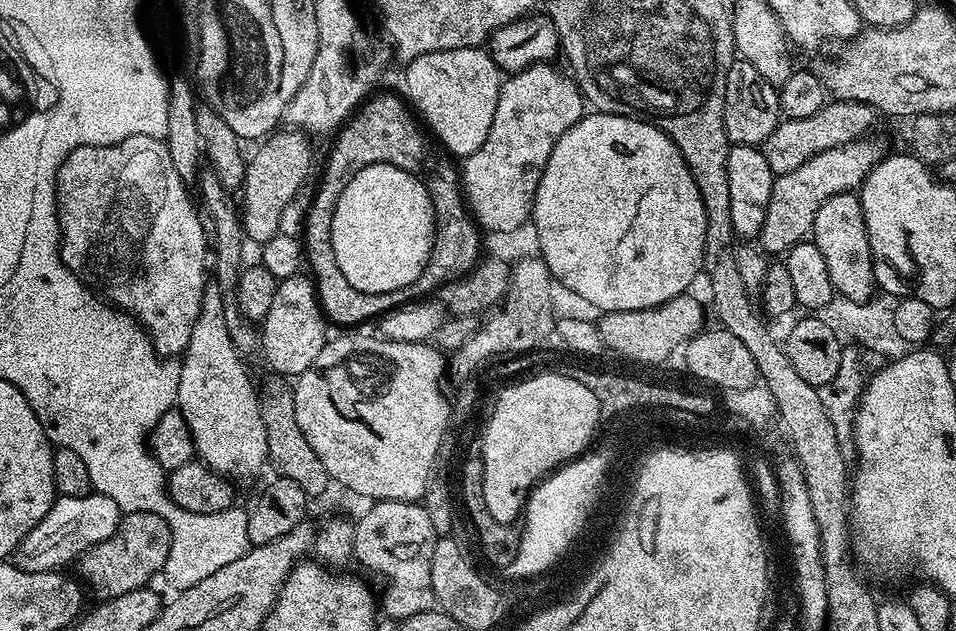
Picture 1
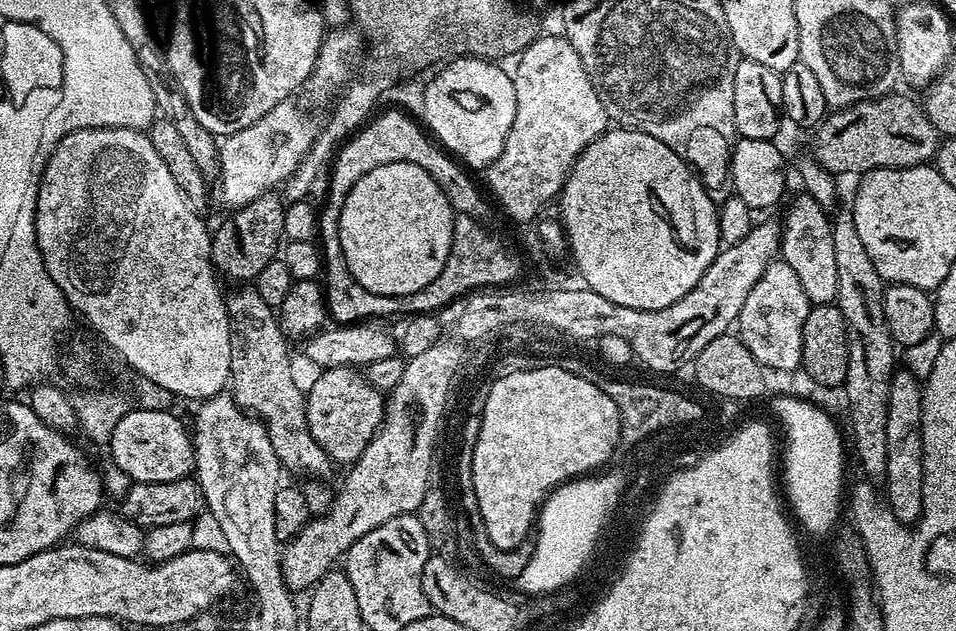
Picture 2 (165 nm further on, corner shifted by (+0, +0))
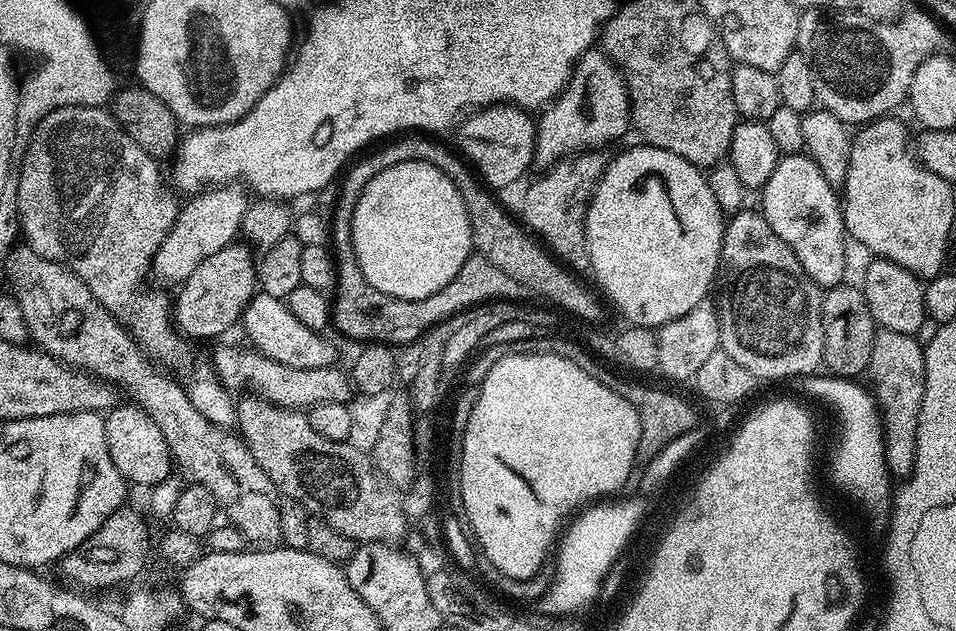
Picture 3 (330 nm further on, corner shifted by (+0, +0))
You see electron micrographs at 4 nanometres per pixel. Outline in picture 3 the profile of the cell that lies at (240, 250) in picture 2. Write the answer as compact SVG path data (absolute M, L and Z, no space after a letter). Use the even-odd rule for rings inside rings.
M244 242L228 244L222 250L218 250L218 254L206 258L206 262L202 262L202 266L198 266L198 270L194 270L194 274L190 274L179 285L178 291L180 293L177 294L176 300L174 296L174 327L181 336L195 342L195 340L212 340L215 336L230 331L235 324L237 327L241 323L244 307L258 292L258 264L254 259L253 249Z

